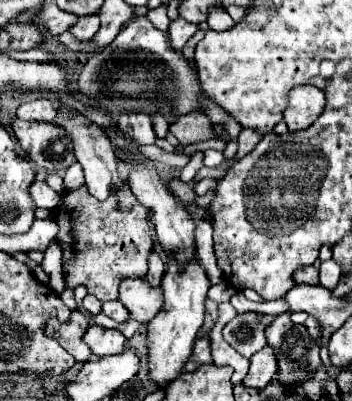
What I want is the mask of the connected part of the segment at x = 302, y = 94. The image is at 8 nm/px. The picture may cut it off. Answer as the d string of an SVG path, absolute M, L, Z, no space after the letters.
M300 85L290 91L290 101L284 111L284 121L290 131L310 127L326 105L326 93L314 85Z

